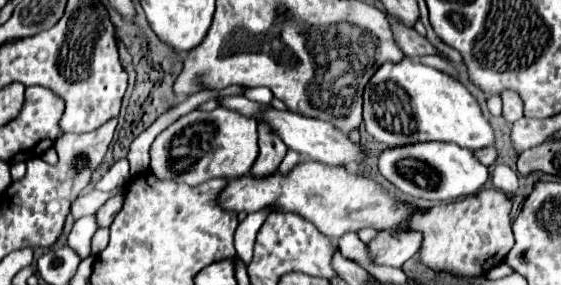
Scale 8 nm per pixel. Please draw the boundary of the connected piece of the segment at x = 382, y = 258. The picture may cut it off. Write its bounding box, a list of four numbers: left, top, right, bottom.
[368,230,422,268]

